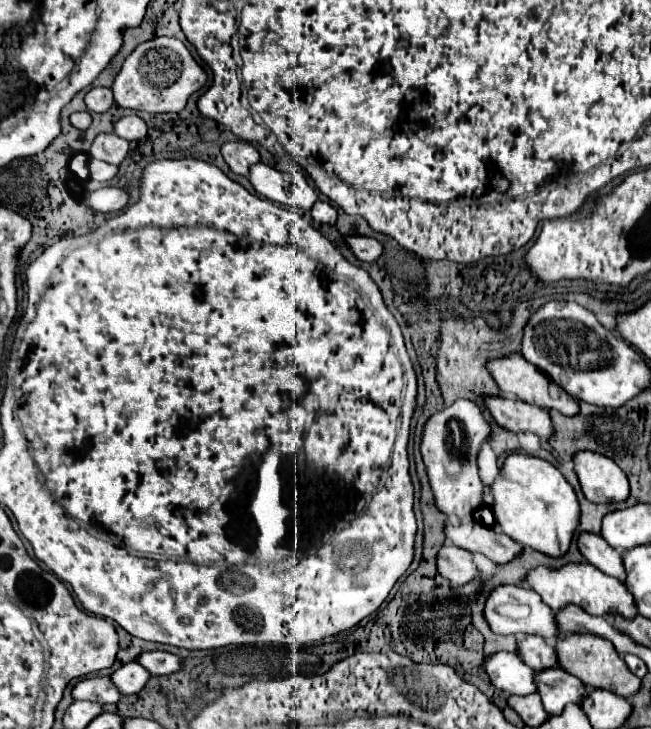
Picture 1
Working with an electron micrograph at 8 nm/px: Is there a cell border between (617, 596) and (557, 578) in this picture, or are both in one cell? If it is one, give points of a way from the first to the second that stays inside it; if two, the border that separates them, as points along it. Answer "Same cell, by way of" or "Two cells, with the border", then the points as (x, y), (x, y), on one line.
Same cell, by way of (601, 591), (575, 583)

